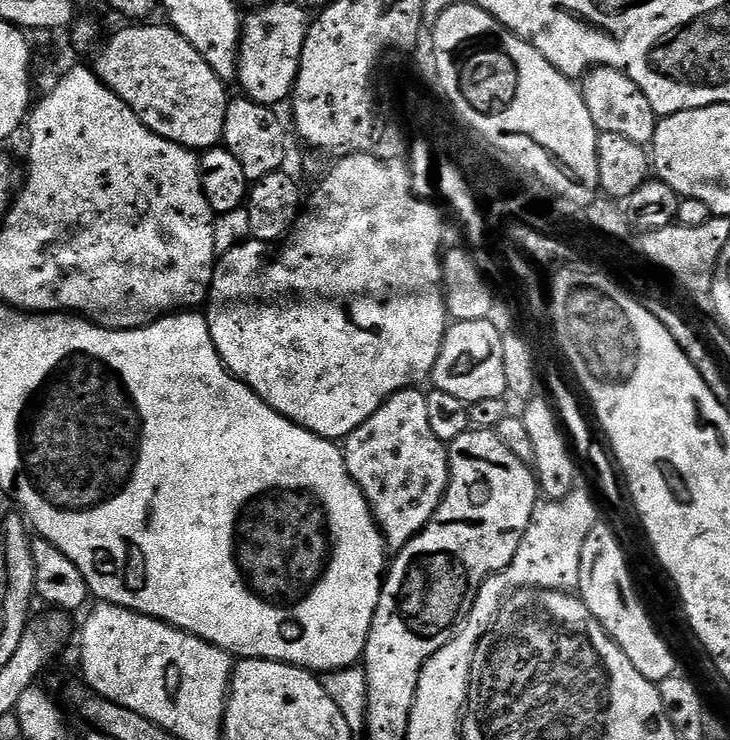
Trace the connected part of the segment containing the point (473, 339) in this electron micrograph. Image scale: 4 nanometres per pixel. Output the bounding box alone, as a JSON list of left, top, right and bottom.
[430,319,508,405]

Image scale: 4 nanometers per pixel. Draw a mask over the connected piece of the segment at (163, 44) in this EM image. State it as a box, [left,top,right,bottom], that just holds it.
[94,22,230,150]

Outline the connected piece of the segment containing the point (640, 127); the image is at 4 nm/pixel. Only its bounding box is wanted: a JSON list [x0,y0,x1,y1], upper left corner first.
[582,66,658,145]

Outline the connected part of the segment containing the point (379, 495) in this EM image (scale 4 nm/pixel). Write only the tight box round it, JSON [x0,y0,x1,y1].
[342,388,448,549]

